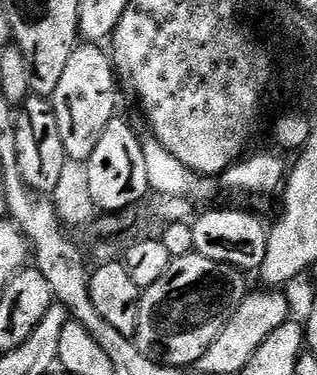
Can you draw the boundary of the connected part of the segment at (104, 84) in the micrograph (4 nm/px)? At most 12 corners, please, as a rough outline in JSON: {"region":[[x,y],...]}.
{"region":[[77,45],[50,95],[69,159],[118,116],[111,53]]}

